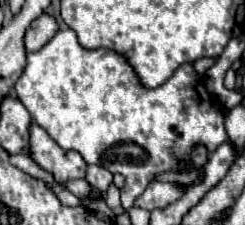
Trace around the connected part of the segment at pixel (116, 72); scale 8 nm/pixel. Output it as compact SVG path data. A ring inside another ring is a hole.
M70 28L56 32L46 46L26 56L24 72L16 82L16 92L32 120L40 124L60 148L76 150L88 164L104 164L110 172L118 172L126 178L128 188L124 186L124 192L128 190L128 202L122 202L124 208L130 208L158 174L178 170L182 162L188 162L194 146L204 144L208 152L214 152L226 142L224 114L218 110L218 104L212 102L194 64L178 66L170 80L158 88L144 88L134 68L120 52L108 48L86 50L78 44L76 32Z

